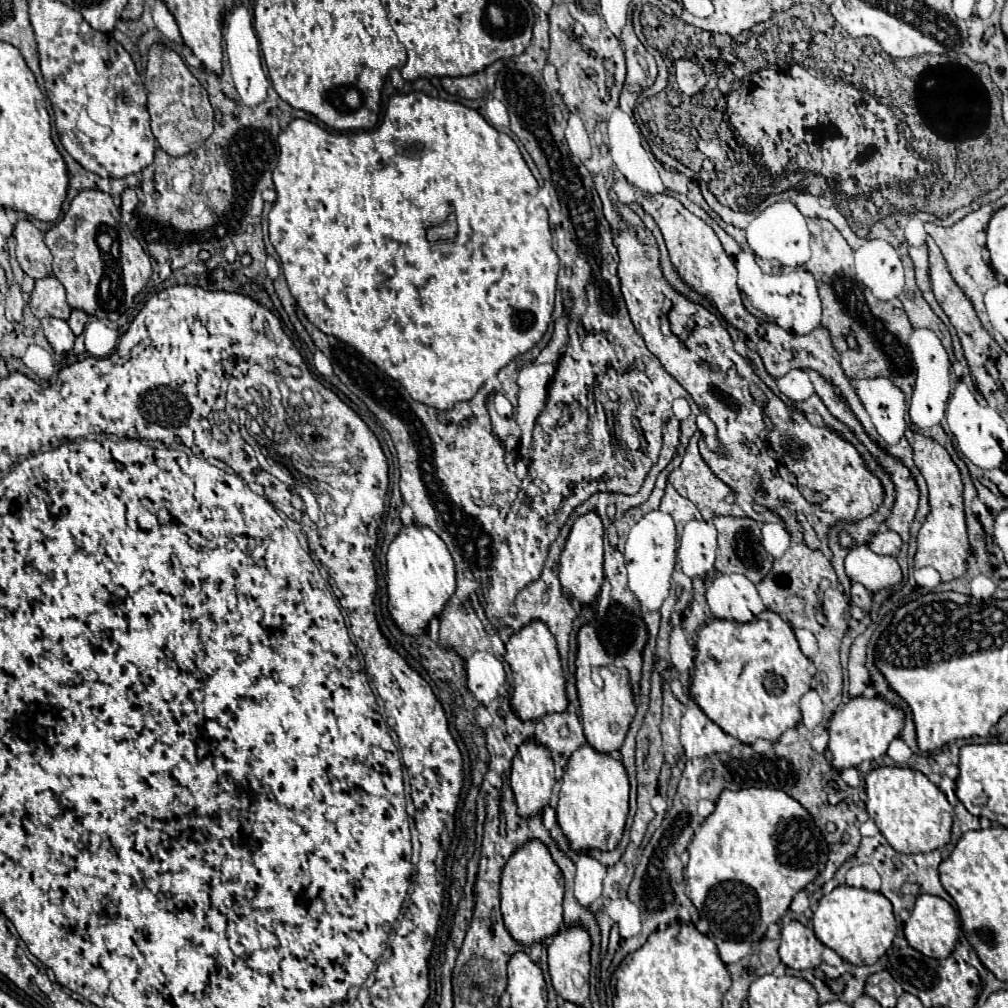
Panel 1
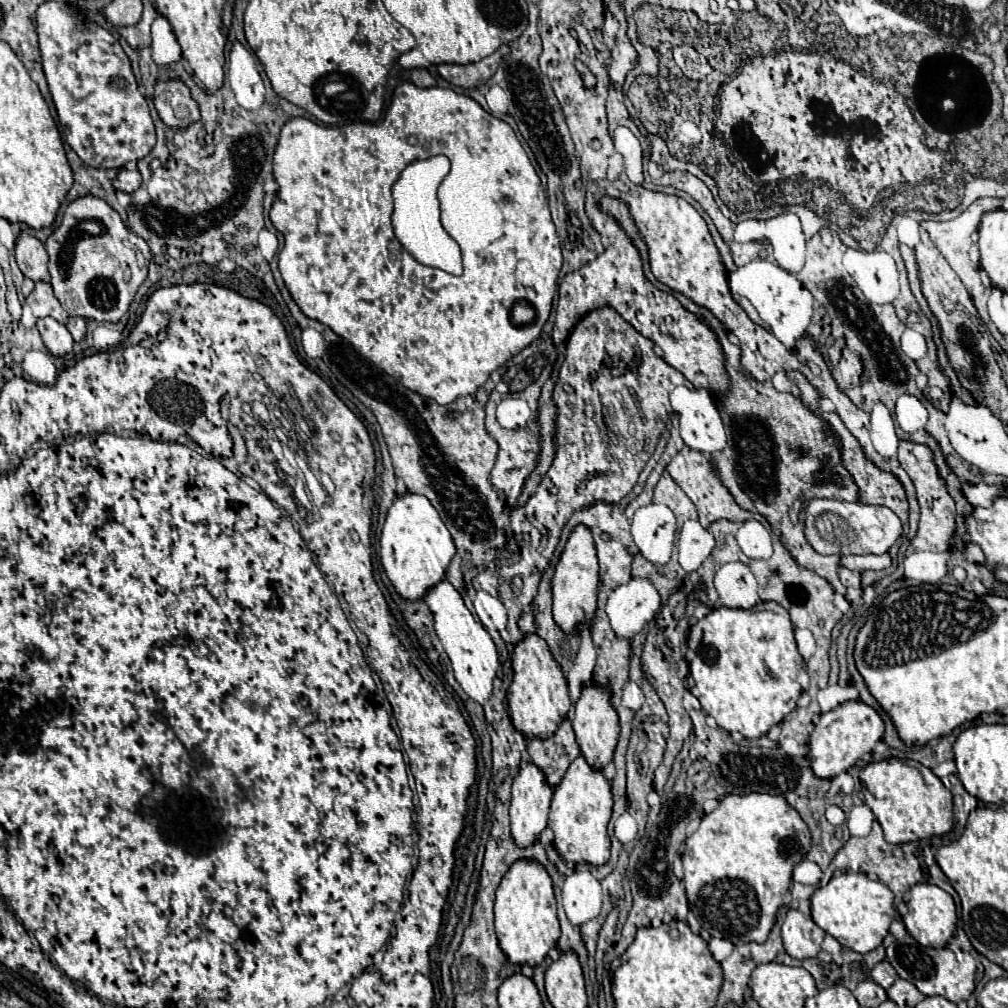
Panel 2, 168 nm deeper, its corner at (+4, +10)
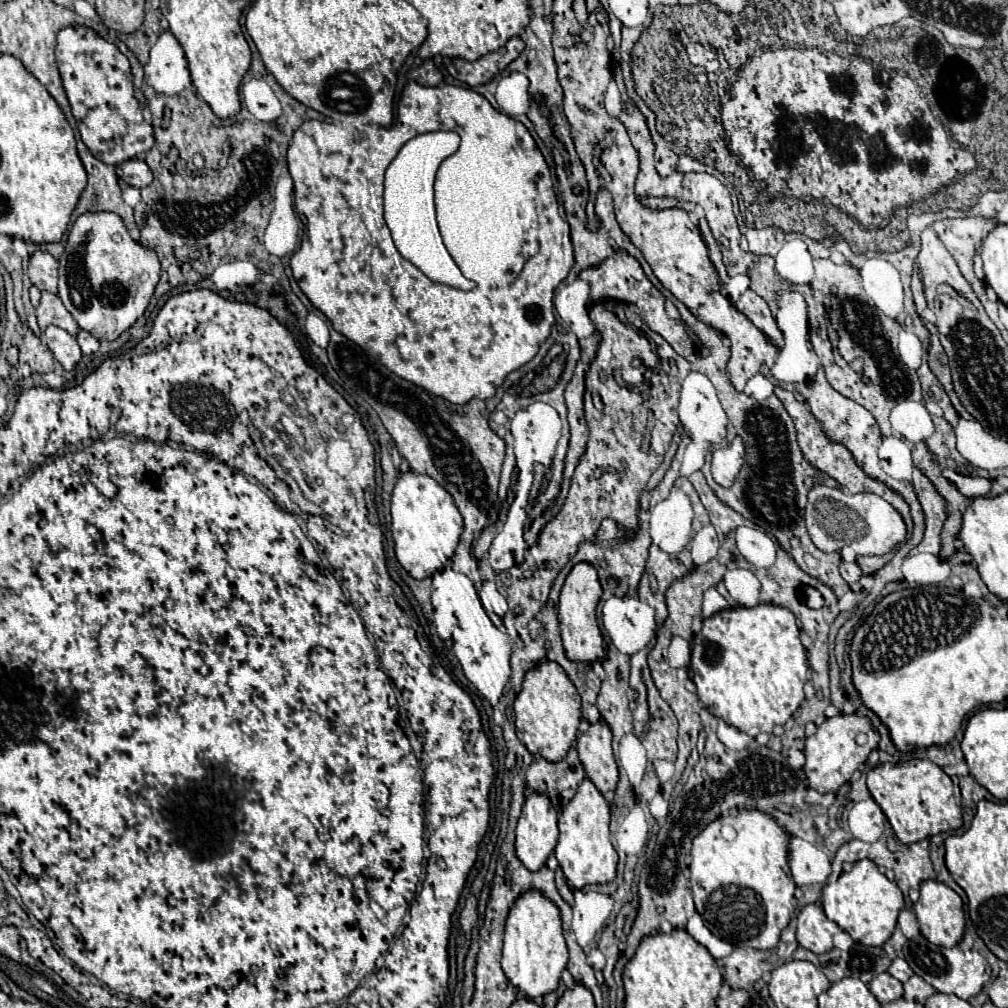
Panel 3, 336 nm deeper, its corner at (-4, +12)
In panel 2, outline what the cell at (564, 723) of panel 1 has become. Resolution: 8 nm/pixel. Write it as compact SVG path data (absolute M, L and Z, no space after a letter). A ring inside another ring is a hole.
M565 719L565 723L561 723L553 739L527 741L527 755L529 755L529 761L535 763L545 773L547 783L555 789L561 783L569 765L579 755L571 721Z

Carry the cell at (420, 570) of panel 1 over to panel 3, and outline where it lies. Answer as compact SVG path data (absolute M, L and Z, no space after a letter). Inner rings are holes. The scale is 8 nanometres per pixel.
M413 471L401 473L391 495L391 533L395 541L395 555L401 567L413 579L425 579L443 569L453 557L459 537L463 533L463 519L451 495L439 487L431 477Z

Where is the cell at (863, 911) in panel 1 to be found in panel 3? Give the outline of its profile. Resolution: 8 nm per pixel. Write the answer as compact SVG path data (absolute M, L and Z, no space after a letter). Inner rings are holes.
M869 859L857 861L851 871L841 873L835 883L823 887L825 915L861 945L883 945L891 937L897 925L897 915L903 907L905 901L901 889L893 881L889 881Z

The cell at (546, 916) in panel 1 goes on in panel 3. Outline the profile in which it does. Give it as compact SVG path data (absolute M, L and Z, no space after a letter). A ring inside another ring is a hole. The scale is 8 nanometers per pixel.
M529 889L529 893L521 893L509 911L507 925L505 925L505 945L503 945L503 959L501 967L507 979L517 987L519 993L527 995L529 999L543 997L551 993L559 985L561 971L567 967L567 945L561 927L561 911L549 897L537 893L537 889Z

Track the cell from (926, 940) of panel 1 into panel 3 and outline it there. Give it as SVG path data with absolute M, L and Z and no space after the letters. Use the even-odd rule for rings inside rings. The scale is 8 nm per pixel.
M923 881L921 897L915 903L919 929L933 945L953 947L965 933L961 897L941 881Z

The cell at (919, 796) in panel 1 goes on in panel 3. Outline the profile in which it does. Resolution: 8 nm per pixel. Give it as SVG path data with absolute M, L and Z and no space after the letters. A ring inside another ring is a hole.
M911 759L901 763L881 763L867 773L867 787L875 803L887 815L901 843L915 843L943 831L953 831L963 825L961 801L953 793L949 775L929 759Z

